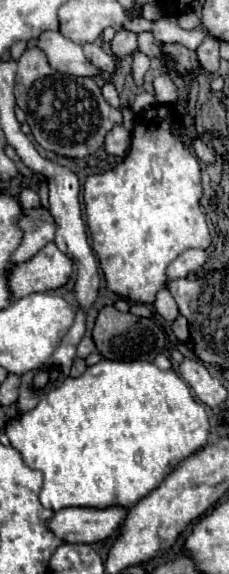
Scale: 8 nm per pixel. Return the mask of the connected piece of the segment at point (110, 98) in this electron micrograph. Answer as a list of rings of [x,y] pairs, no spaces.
[[[110,80],[102,86],[102,94],[104,94],[104,98],[106,98],[106,102],[108,102],[110,106],[114,106],[114,108],[118,108],[118,110],[126,110],[126,108],[122,108],[122,106],[120,106],[118,92],[116,92],[116,88],[114,88],[114,84],[112,84]]]

